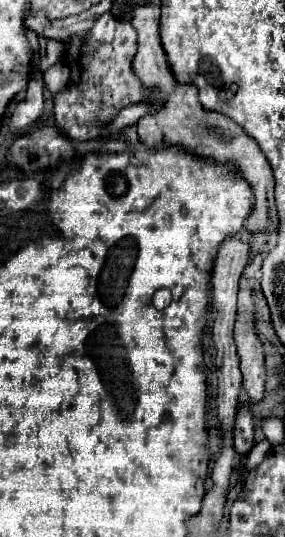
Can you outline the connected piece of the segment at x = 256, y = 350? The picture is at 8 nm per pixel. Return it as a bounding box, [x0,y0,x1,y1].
[234,293,266,403]

